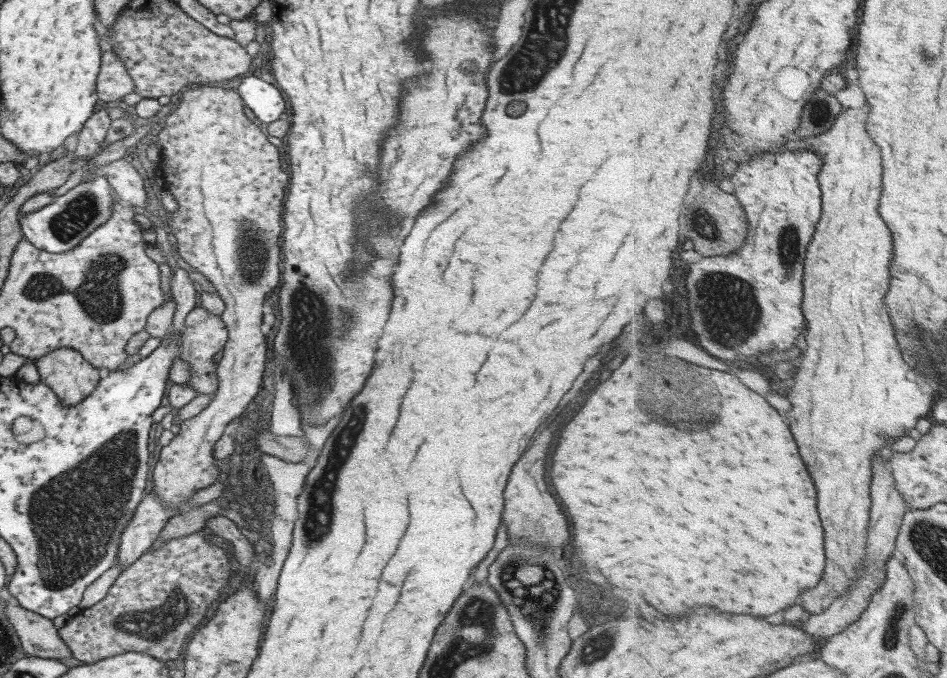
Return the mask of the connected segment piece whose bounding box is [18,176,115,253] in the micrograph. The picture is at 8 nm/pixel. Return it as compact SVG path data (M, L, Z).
M91 178L85 184L77 184L63 196L57 196L37 212L18 216L22 238L39 250L60 253L76 247L87 234L105 223L111 215L115 194L105 178Z

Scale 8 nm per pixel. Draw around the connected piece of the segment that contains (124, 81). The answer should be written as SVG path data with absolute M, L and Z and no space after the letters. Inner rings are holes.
M103 50L96 76L96 93L99 100L111 102L121 99L133 90L133 81L125 72L124 64L110 50Z

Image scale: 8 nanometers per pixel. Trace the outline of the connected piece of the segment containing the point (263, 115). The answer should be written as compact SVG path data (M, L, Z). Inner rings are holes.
M242 76L235 91L257 120L266 124L277 120L285 110L282 92L273 85L259 79L259 76Z

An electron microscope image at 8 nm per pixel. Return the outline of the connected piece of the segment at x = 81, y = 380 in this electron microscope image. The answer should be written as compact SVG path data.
M56 348L33 362L41 382L67 406L80 403L99 380L98 370L72 348Z

